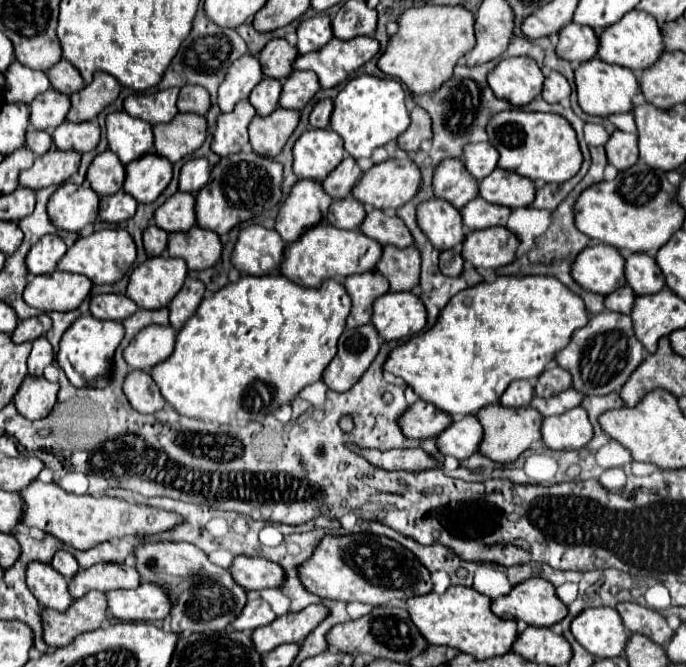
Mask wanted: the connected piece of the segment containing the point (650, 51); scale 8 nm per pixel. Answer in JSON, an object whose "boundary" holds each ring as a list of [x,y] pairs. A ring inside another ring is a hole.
{"boundary":[[[631,10],[617,24],[607,26],[599,34],[597,56],[603,58],[609,64],[619,64],[619,66],[625,66],[633,72],[641,72],[645,68],[649,68],[649,64],[653,64],[659,58],[661,52],[663,52],[661,30],[659,30],[657,20],[653,20],[651,14],[645,14],[645,12],[639,12],[639,10]]]}

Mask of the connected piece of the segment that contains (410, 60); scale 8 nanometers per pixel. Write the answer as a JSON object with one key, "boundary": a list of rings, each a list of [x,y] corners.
{"boundary":[[[421,6],[409,8],[399,18],[397,32],[389,38],[387,48],[377,66],[387,76],[403,82],[413,94],[437,90],[441,82],[451,78],[457,60],[473,48],[475,16],[463,6]]]}

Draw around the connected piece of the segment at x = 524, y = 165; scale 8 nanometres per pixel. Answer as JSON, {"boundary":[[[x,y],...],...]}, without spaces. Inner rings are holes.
{"boundary":[[[503,110],[491,116],[487,124],[489,144],[499,152],[499,164],[503,170],[517,172],[529,180],[561,184],[573,178],[583,162],[577,134],[571,124],[559,114],[525,112],[525,110]]]}

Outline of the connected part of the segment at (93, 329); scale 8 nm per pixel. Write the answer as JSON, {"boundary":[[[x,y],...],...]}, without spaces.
{"boundary":[[[91,314],[81,316],[65,330],[61,344],[59,344],[59,352],[57,352],[57,362],[73,386],[101,388],[107,382],[107,376],[111,372],[113,352],[121,340],[123,340],[123,326],[121,324],[109,322],[109,320],[97,320]]]}

